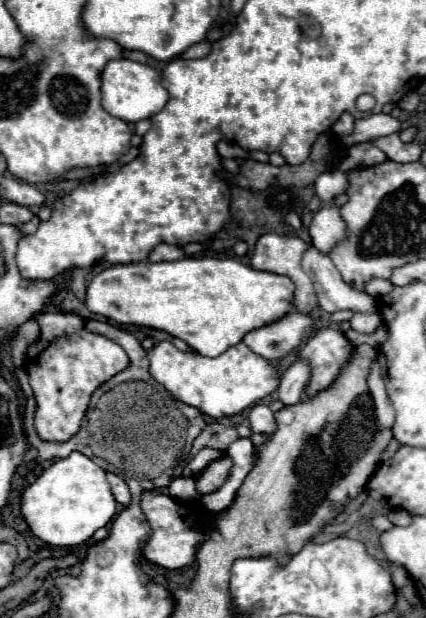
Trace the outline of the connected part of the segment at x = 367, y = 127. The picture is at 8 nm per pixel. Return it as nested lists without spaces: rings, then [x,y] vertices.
[[[369,115],[365,119],[357,119],[355,121],[355,131],[347,137],[343,137],[345,145],[355,145],[355,143],[363,143],[375,137],[383,137],[383,135],[391,135],[397,133],[401,129],[399,119],[395,119],[393,115]]]

